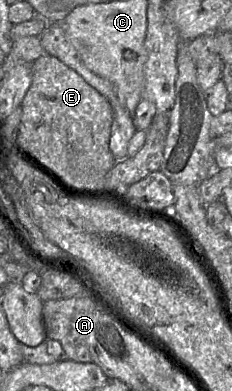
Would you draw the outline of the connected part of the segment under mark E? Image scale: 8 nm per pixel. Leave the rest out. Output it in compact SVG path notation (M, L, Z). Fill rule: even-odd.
M46 53L32 63L32 82L20 107L19 146L36 157L62 183L76 191L108 190L102 186L105 176L116 163L110 150L113 114L111 104L100 92L75 70Z

